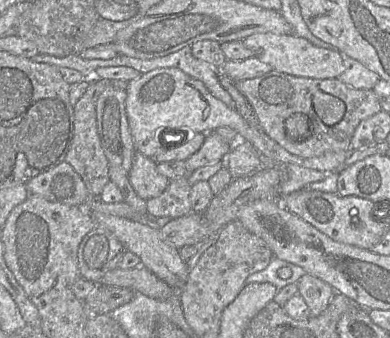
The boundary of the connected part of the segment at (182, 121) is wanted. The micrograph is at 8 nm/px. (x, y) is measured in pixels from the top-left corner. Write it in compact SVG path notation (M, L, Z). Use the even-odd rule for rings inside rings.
M157 68L147 73L141 74L137 79L128 81L127 98L125 101L125 111L127 114L130 132L137 151L143 155L152 158L163 147L161 136L164 131L180 131L181 135L188 134L188 137L194 133L209 133L219 127L229 127L240 135L240 140L250 142L259 154L268 159L277 162L294 163L307 168L319 170L325 173L338 171L344 161L349 157L349 152L327 152L321 156L304 158L291 154L278 143L267 136L261 129L251 127L242 116L233 108L228 107L225 103L215 98L205 87L205 85L187 74L179 68Z

